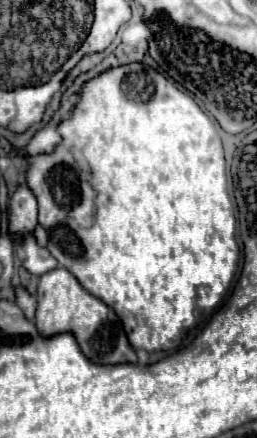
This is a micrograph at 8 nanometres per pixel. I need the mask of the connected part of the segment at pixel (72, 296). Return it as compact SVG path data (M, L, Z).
M56 268L40 276L38 284L38 308L36 308L36 328L42 336L56 336L62 332L70 332L76 336L78 348L82 354L94 362L94 364L126 364L126 362L136 362L136 352L128 344L128 338L122 330L122 324L118 316L96 296L86 292L80 282L66 270L66 268Z

